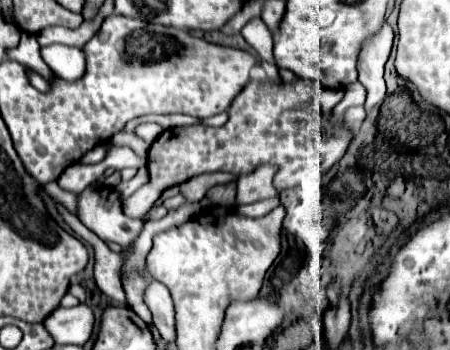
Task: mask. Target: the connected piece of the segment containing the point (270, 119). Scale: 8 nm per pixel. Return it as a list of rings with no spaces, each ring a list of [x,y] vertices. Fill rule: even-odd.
[[[297,79],[293,85],[285,85],[285,83],[279,83],[279,85],[273,85],[269,81],[249,81],[245,85],[245,89],[235,97],[235,101],[231,103],[231,109],[229,109],[229,121],[223,125],[223,127],[207,127],[207,125],[191,125],[191,127],[175,127],[175,129],[167,129],[163,131],[155,143],[151,145],[149,149],[149,163],[147,163],[147,169],[149,169],[149,183],[145,183],[141,189],[137,189],[125,203],[123,203],[123,209],[129,217],[135,217],[135,219],[141,219],[149,209],[151,205],[159,199],[159,195],[167,189],[167,187],[173,187],[173,185],[179,185],[195,175],[201,175],[201,173],[215,173],[215,171],[227,171],[227,173],[233,173],[233,175],[239,175],[239,173],[251,173],[259,163],[273,163],[279,167],[273,183],[279,191],[287,189],[287,187],[293,187],[299,183],[299,177],[301,177],[301,171],[305,171],[305,167],[313,161],[313,159],[319,159],[319,167],[323,171],[327,171],[331,165],[335,165],[343,153],[347,151],[349,147],[349,141],[341,135],[341,131],[331,123],[333,127],[333,137],[331,139],[323,139],[323,127],[329,123],[327,117],[321,115],[317,103],[313,101],[313,87],[315,83],[313,81],[303,81],[303,79]]]

